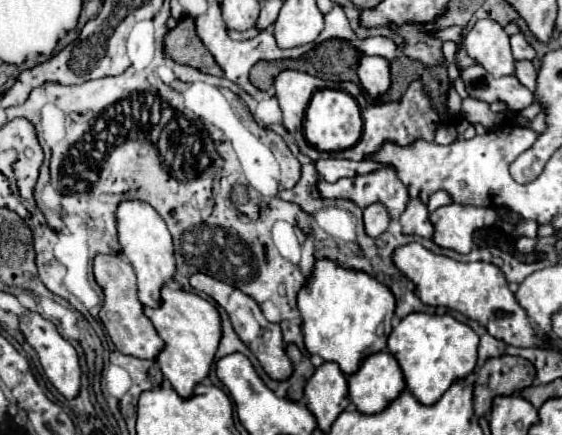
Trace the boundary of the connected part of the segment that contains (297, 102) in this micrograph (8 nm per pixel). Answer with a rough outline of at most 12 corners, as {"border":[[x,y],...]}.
{"border":[[298,70],[276,76],[274,88],[286,130],[300,150],[318,160],[302,134],[308,100],[324,80]]}

